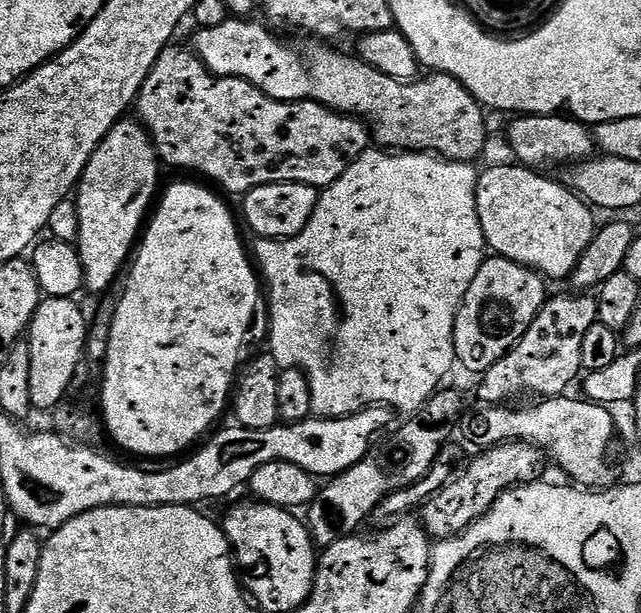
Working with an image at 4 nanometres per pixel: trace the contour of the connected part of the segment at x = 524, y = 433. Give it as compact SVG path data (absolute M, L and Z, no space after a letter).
M563 394L551 398L544 398L538 402L541 404L536 405L534 408L520 408L517 410L517 412L515 412L515 410L512 408L508 408L510 406L481 407L480 409L482 410L480 413L477 414L477 416L470 417L471 415L469 415L467 417L466 428L468 424L468 440L470 443L473 444L474 447L476 447L476 450L487 450L490 448L497 448L498 445L506 444L509 442L525 442L527 444L535 444L537 448L543 450L545 453L547 453L547 455L549 452L549 454L552 455L554 459L556 459L557 466L560 467L561 470L564 471L565 474L569 476L569 478L567 477L567 479L571 481L573 485L583 486L585 489L588 490L603 490L605 488L611 488L613 487L613 485L617 483L616 472L614 469L612 469L612 460L610 457L608 457L608 451L610 451L612 448L612 435L614 435L616 432L616 424L614 421L612 421L611 414L608 413L611 411L609 411L609 409L605 407L605 405L594 404L592 403L591 400L587 398L579 398L580 400L571 400L569 396L570 395L568 394Z

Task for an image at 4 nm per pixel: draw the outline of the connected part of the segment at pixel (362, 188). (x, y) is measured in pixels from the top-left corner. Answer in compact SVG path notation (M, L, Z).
M366 151L348 167L342 178L320 192L314 214L301 232L282 240L260 238L255 241L254 260L266 285L266 308L268 304L268 312L272 315L272 329L268 332L268 340L272 343L270 354L281 369L304 368L303 375L310 382L312 391L312 411L317 417L350 416L369 406L391 406L397 413L415 414L445 383L443 380L447 378L452 364L454 368L457 363L454 350L456 311L466 298L466 290L470 290L470 282L474 282L474 274L478 274L486 259L484 231L476 209L476 184L480 181L476 167L472 162L445 160L427 152Z

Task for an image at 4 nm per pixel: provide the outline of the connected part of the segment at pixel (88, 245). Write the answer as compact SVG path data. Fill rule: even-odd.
M122 119L108 131L85 166L74 196L76 215L80 217L78 251L84 264L84 283L89 293L106 291L115 282L120 267L122 272L129 263L142 225L161 187L162 161L156 155L156 145L148 135L148 129L132 120Z

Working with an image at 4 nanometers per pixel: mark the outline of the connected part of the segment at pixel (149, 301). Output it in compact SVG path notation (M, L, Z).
M172 184L166 188L155 205L154 215L143 229L142 239L134 252L134 259L127 269L128 285L125 286L124 293L116 304L116 313L112 316L112 329L108 332L108 353L104 356L104 385L100 388L99 411L102 413L103 427L106 432L108 428L118 447L125 448L136 456L172 456L183 448L191 449L193 447L191 444L223 414L224 407L227 404L229 407L230 397L234 392L234 381L241 367L240 355L244 352L244 339L252 328L256 307L259 304L261 307L262 304L262 284L249 253L248 256L244 253L244 244L240 241L240 232L236 229L236 220L232 217L231 210L211 192L213 191L211 187L208 189L200 184Z

